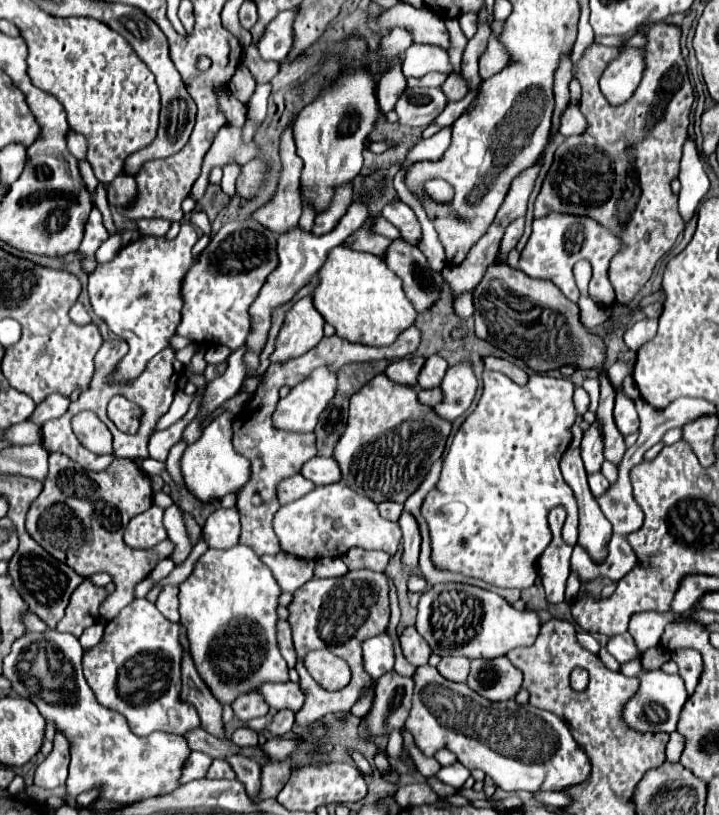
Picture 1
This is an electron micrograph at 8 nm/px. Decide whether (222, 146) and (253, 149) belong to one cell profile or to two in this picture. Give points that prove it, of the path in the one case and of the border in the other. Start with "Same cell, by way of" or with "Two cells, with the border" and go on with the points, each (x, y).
Same cell, by way of (237, 150)

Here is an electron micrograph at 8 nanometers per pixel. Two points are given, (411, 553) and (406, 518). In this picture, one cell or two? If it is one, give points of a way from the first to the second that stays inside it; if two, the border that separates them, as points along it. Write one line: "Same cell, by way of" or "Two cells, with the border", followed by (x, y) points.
Same cell, by way of (408, 550)

